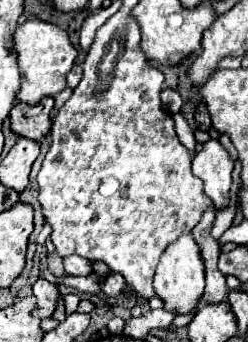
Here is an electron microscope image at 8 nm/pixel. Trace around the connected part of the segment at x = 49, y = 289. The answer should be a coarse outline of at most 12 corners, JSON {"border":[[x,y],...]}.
{"border":[[47,279],[33,283],[37,317],[51,317],[59,289]]}

